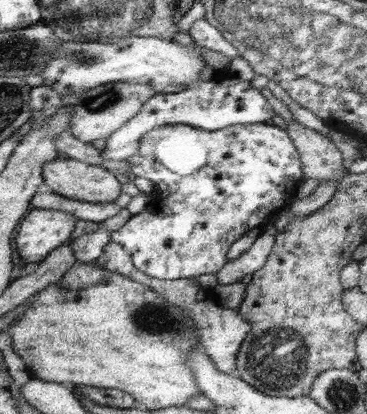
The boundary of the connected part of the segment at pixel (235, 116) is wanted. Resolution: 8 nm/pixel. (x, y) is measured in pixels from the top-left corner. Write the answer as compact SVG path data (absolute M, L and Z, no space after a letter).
M232 76L225 79L199 79L191 81L179 93L157 92L145 101L141 111L107 138L107 146L100 150L103 161L125 161L136 154L142 137L159 126L187 124L202 130L215 131L235 124L269 123L275 112L261 90L251 86L249 81Z

